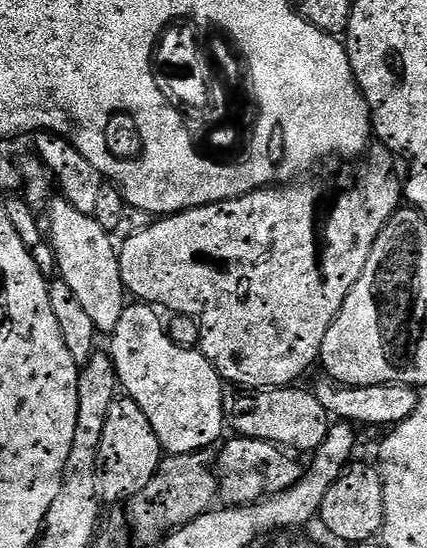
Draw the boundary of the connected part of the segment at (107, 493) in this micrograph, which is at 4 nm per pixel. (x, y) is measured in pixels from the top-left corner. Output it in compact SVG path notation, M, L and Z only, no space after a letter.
M118 397L114 401L114 405L110 405L110 414L106 417L106 430L102 433L102 445L100 446L100 494L105 500L108 499L112 503L127 501L135 497L138 493L142 493L142 489L146 489L146 485L150 485L150 481L155 477L157 471L162 466L162 452L160 442L154 433L154 429L150 429L150 421L146 417L146 413L142 413L142 409L138 409L138 405L133 399L127 397Z

